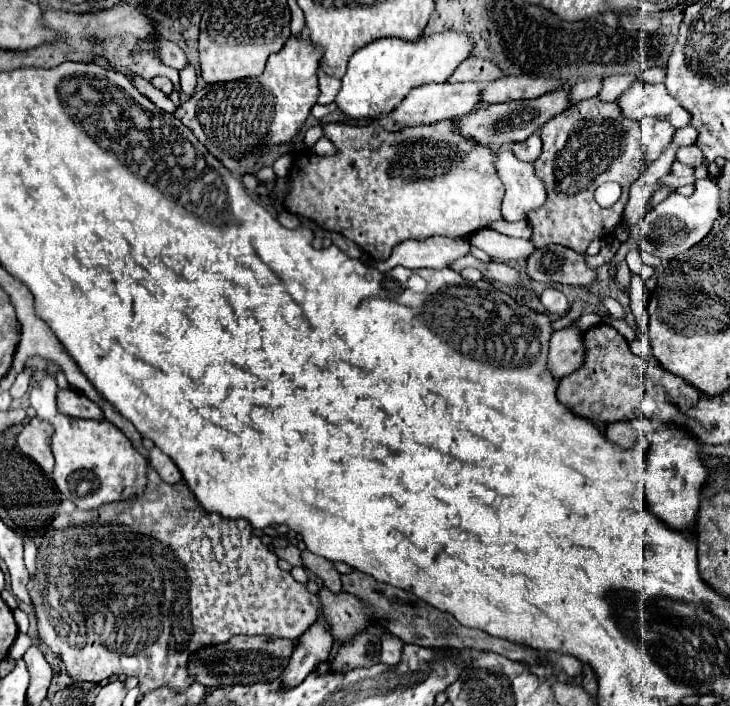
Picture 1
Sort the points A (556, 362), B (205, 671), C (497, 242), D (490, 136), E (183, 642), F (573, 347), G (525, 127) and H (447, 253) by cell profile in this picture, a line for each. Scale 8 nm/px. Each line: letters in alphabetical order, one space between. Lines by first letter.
A F
B
C
D G
E
H

